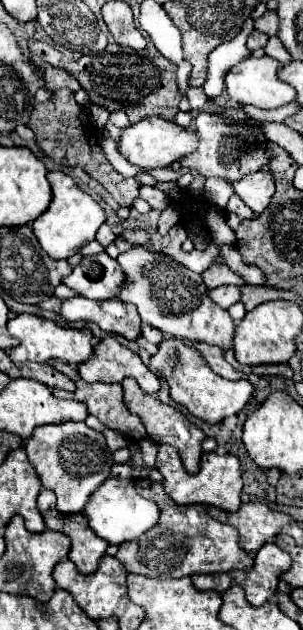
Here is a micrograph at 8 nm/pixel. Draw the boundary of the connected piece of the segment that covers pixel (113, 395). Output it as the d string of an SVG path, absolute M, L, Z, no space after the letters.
M51 360L49 364L51 364L53 368L57 368L59 372L63 372L65 376L69 376L69 378L77 384L77 390L75 390L75 392L53 390L53 394L55 394L57 398L77 400L77 402L87 404L89 414L93 414L95 418L99 418L99 420L101 420L107 428L121 432L121 434L123 434L123 436L127 436L131 442L139 442L139 440L147 438L147 434L145 434L145 426L143 426L141 418L139 418L139 416L135 416L135 414L131 414L131 412L125 408L125 404L123 404L123 388L121 388L121 384L109 384L109 382L93 382L93 384L89 384L89 382L81 380L81 376L79 376L79 372L77 372L77 366L71 366L71 364L61 362L61 360Z

